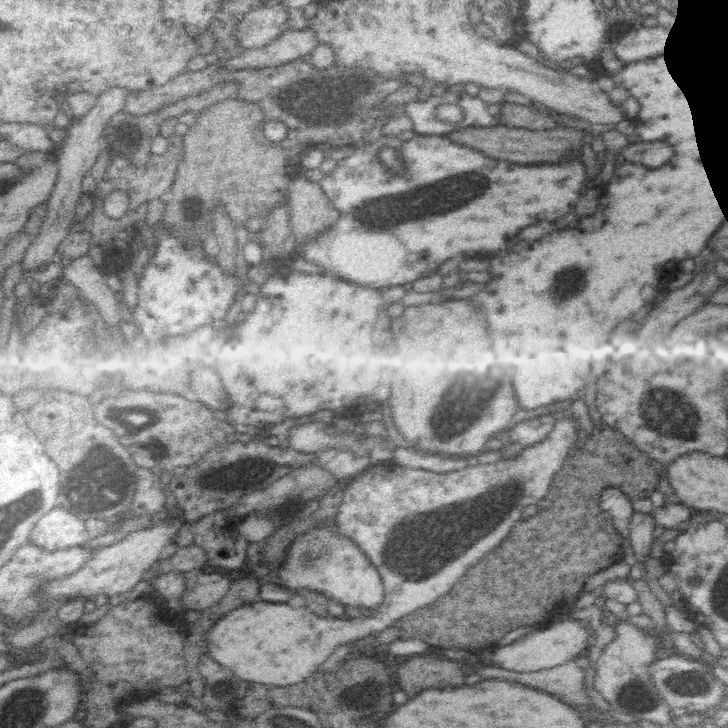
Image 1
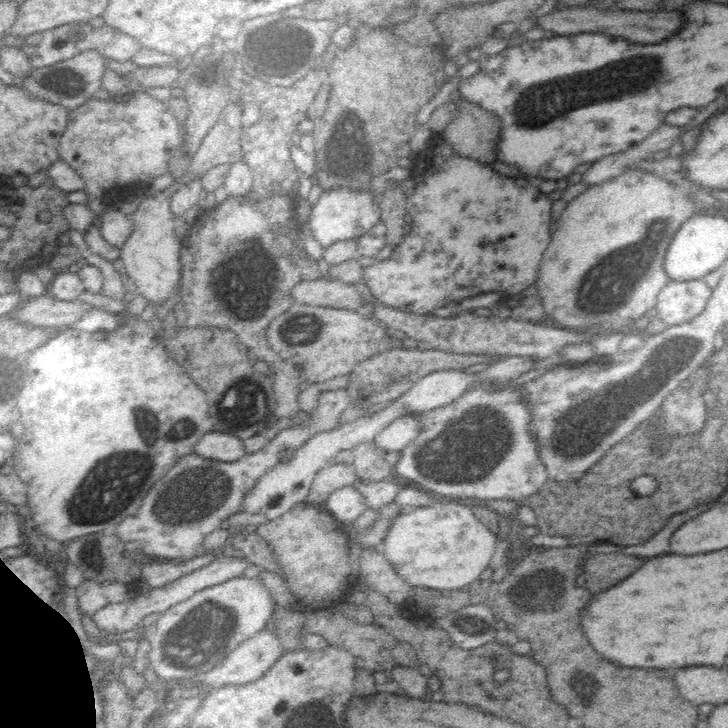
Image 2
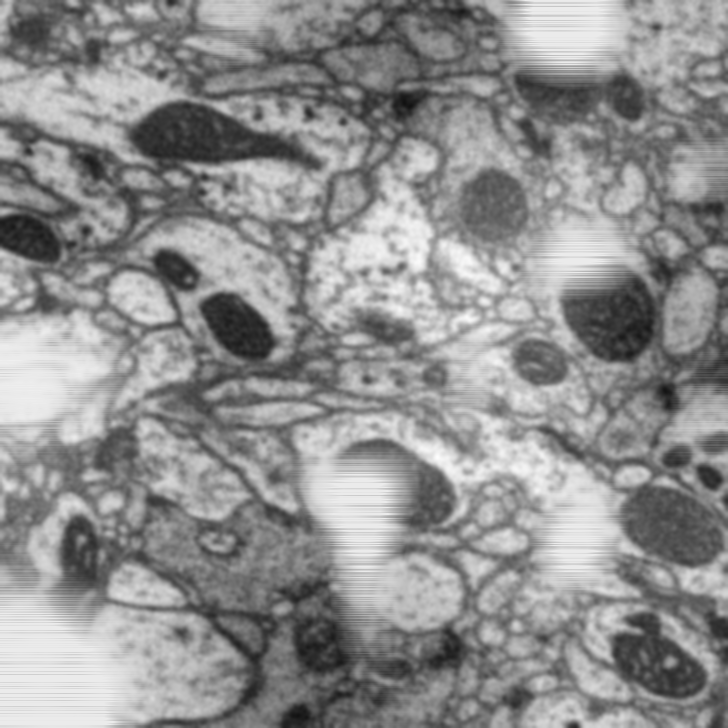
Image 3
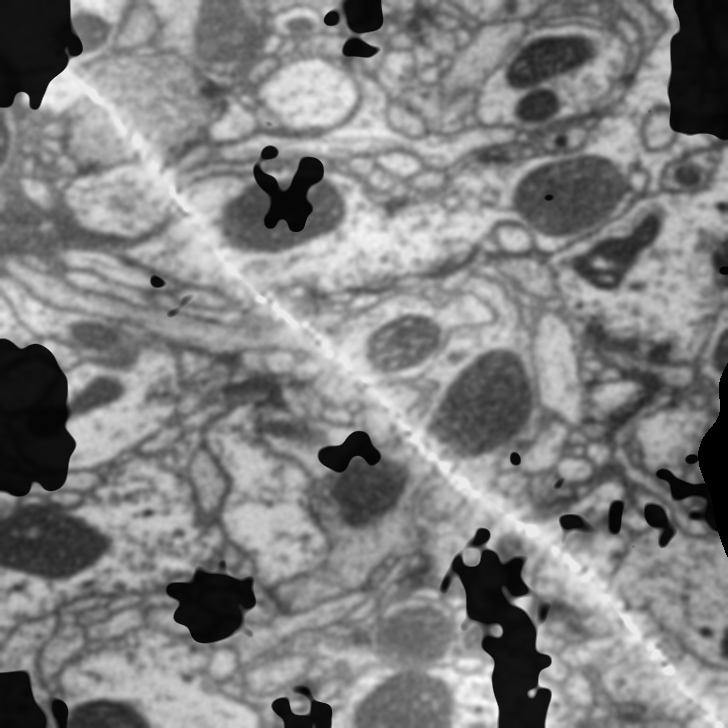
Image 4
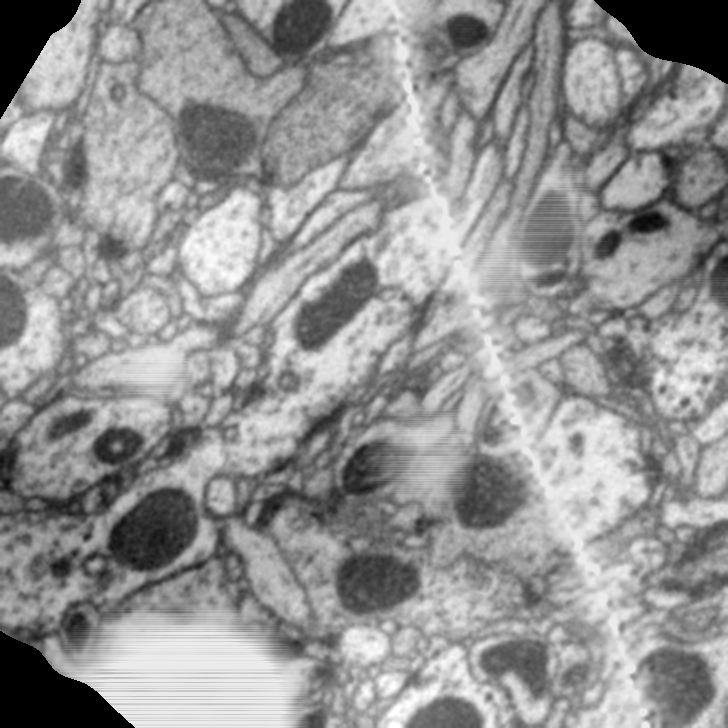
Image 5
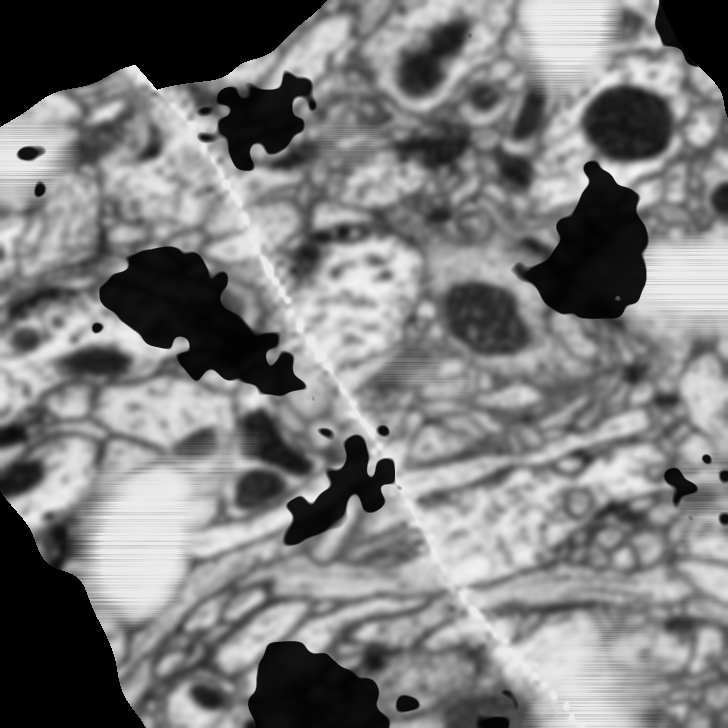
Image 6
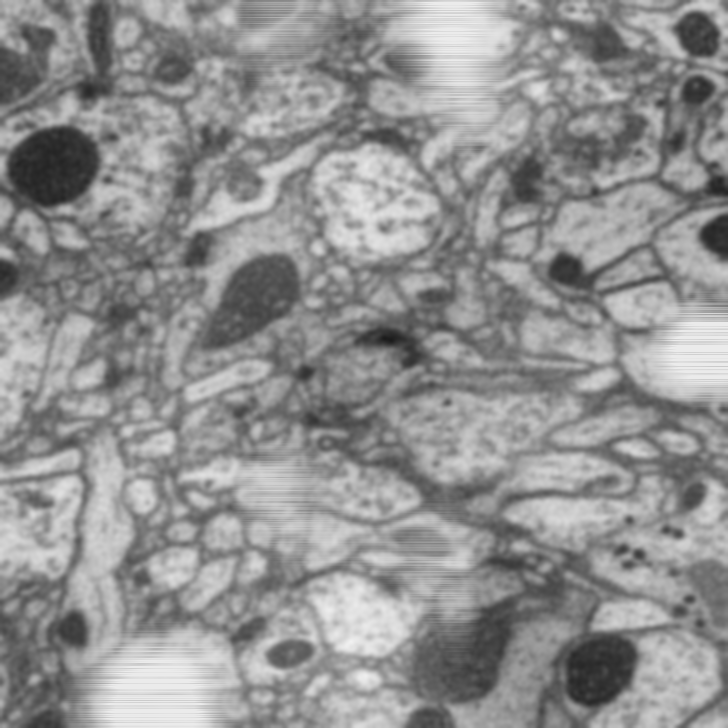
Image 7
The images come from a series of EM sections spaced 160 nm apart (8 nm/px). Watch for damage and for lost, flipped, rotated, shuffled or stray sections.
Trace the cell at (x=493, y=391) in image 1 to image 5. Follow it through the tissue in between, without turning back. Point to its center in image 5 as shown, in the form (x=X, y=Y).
(x=627, y=256)

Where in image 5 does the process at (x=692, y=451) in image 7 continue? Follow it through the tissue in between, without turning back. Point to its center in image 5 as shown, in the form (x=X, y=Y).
(x=515, y=150)

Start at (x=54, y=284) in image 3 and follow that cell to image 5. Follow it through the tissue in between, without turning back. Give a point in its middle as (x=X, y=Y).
(x=602, y=165)

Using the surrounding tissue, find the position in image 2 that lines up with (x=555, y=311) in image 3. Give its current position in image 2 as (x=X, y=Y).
(x=293, y=275)

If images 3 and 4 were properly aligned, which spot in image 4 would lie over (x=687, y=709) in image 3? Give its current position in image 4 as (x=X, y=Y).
(x=600, y=15)

